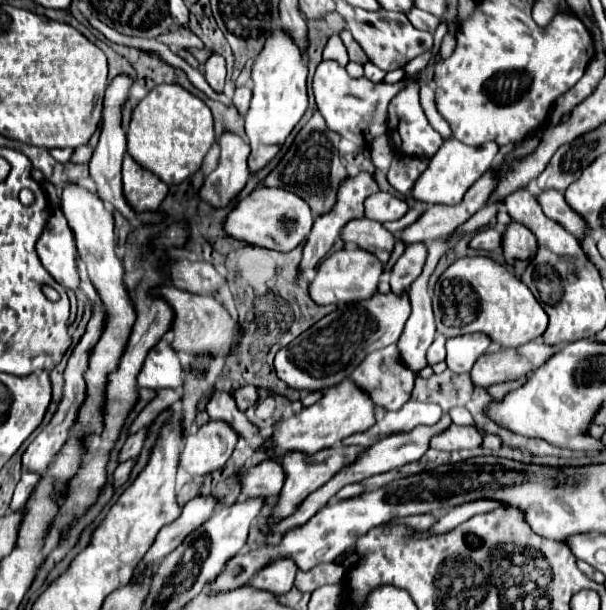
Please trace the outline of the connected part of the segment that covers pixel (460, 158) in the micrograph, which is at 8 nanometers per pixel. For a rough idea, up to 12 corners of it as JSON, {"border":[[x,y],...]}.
{"border":[[446,138],[414,198],[458,204],[492,168],[500,146]]}

